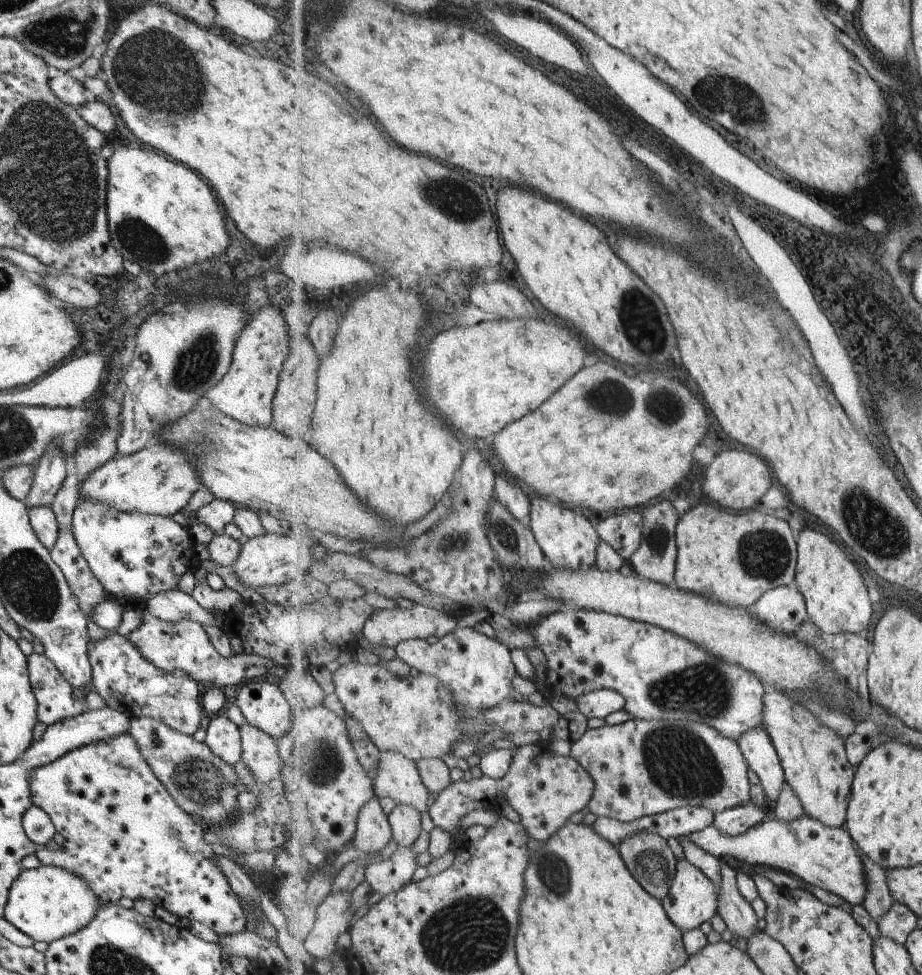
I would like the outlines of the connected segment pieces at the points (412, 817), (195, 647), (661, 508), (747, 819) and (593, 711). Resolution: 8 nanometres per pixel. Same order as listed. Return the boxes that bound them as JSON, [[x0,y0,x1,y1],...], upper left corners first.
[[388,805,423,846],[128,606,258,686],[629,500,679,588],[714,801,773,836],[570,689,625,718]]

